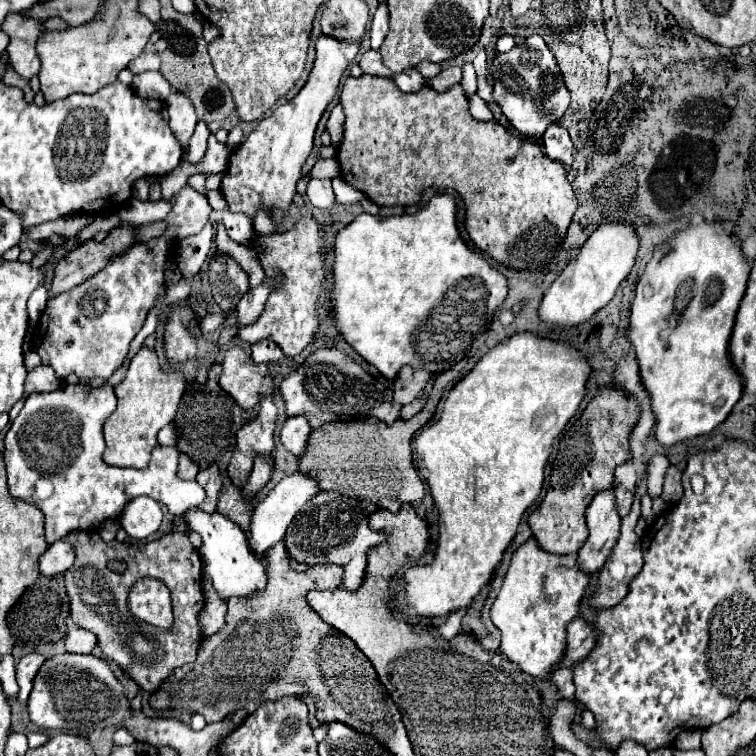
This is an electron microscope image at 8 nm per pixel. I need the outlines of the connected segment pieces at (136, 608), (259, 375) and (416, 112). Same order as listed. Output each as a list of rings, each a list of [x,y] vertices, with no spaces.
[[[140,578],[128,592],[128,610],[140,622],[160,630],[170,630],[174,624],[172,596],[168,586],[156,578]]]
[[[230,348],[222,358],[220,386],[240,404],[240,408],[254,408],[258,394],[272,394],[272,376],[264,364],[252,362],[242,348]]]
[[[362,74],[360,78],[348,78],[344,82],[340,104],[346,122],[336,158],[344,182],[360,190],[378,206],[418,204],[421,191],[428,186],[454,188],[466,206],[464,228],[468,238],[480,252],[518,272],[540,270],[552,262],[578,210],[578,202],[566,180],[566,168],[550,160],[534,138],[516,136],[498,122],[474,120],[468,112],[468,98],[460,84],[446,92],[436,92],[430,86],[418,92],[400,92],[390,78]]]

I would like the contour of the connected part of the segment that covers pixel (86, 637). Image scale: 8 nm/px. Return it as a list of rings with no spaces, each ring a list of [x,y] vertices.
[[[74,628],[68,632],[64,646],[66,646],[66,652],[72,652],[72,654],[90,654],[92,648],[96,646],[96,636],[88,630]]]

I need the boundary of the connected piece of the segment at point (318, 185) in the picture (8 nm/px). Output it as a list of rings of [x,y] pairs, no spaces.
[[[312,178],[308,188],[306,188],[306,196],[310,200],[312,206],[320,208],[320,210],[330,210],[336,202],[336,196],[332,192],[332,184],[330,180],[318,180],[318,178]]]

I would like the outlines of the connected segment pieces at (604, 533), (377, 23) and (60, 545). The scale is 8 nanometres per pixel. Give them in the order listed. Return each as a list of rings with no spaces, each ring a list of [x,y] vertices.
[[[598,492],[586,510],[590,536],[578,552],[578,568],[594,574],[602,568],[608,552],[612,552],[620,536],[620,516],[616,512],[614,492]]]
[[[382,2],[382,4],[378,4],[378,10],[370,24],[370,42],[372,42],[374,50],[380,48],[382,40],[386,38],[386,32],[388,32],[388,6]]]
[[[60,540],[46,548],[46,552],[40,556],[40,574],[42,576],[56,576],[66,572],[74,564],[74,548]]]

